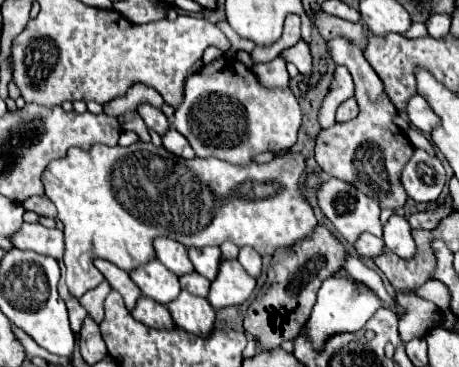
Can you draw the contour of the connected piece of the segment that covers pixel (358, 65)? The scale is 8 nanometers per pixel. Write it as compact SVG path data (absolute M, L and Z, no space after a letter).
M341 38L329 42L329 52L335 64L347 66L349 72L353 74L359 116L357 120L349 120L349 122L335 122L331 128L323 128L317 134L315 160L329 176L349 182L365 196L377 200L379 208L399 210L407 202L407 192L401 184L401 172L405 164L411 160L415 148L401 132L401 128L393 122L397 108L393 108L389 96L385 96L381 78L369 66L363 52L357 46L349 44L349 40L341 40Z

